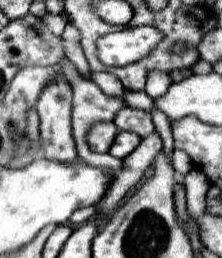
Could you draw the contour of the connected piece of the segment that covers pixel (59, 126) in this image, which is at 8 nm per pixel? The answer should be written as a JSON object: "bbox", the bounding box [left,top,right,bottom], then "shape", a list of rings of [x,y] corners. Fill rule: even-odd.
{"bbox":[37,76,77,162],"shape":[[[61,76],[49,82],[39,100],[37,112],[41,118],[41,136],[45,146],[45,158],[61,162],[77,160],[75,140],[71,134],[71,86]]]}

